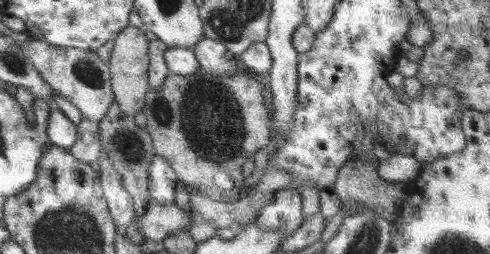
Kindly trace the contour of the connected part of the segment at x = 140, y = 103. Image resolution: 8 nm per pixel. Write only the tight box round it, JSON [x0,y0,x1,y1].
[108,23,150,118]

